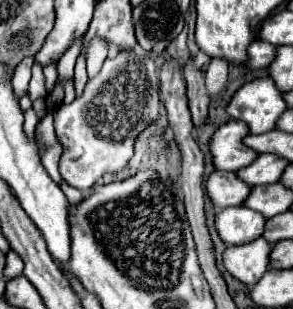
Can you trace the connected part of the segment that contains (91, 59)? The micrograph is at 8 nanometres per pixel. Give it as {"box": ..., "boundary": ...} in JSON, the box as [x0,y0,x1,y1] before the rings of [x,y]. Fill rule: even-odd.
{"box":[86,37,110,77],"boundary":[[[94,37],[94,41],[90,41],[88,55],[86,55],[86,59],[88,59],[88,77],[94,77],[100,71],[108,53],[110,53],[110,47],[106,45],[106,41],[98,41],[98,37]]]}

